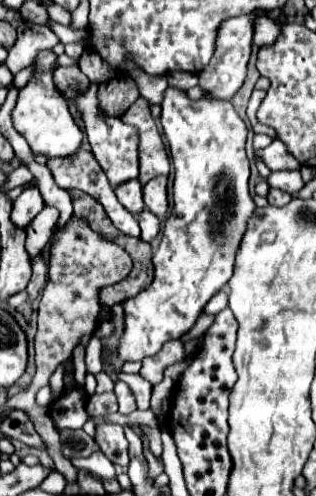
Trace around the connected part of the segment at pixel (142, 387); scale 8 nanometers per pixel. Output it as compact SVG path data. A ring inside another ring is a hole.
M121 370L118 373L118 378L125 382L132 390L139 410L150 408L153 386L147 380L143 379L140 374L127 374Z

